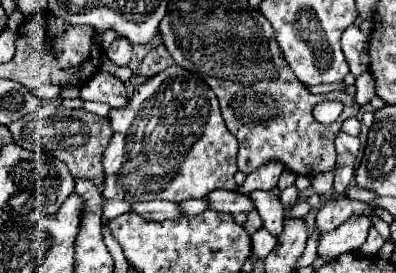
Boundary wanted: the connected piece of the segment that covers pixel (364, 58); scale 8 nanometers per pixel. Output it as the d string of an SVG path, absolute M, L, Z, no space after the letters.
M348 27L348 31L344 31L342 35L342 51L348 59L350 65L350 73L354 77L362 75L368 71L370 67L370 57L368 57L368 37L356 27Z

